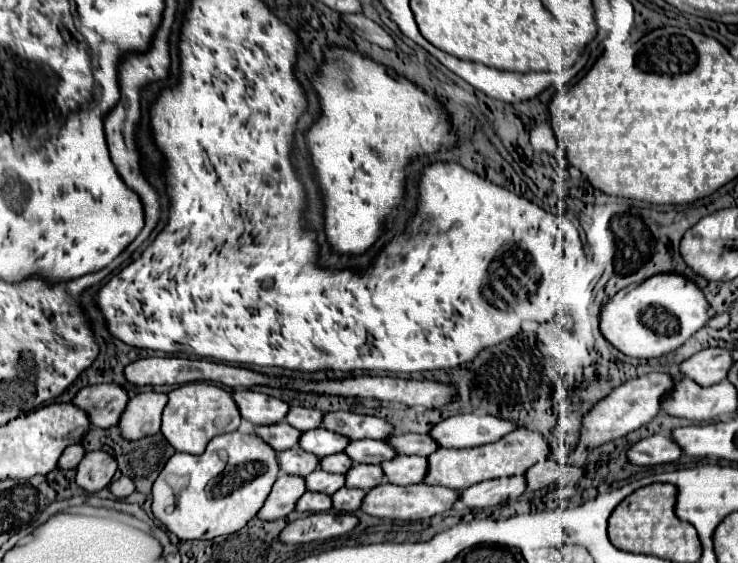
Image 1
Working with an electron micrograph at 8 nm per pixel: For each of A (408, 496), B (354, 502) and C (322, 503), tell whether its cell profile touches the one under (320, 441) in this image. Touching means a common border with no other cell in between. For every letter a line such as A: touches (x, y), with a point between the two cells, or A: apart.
A: apart
B: apart
C: apart

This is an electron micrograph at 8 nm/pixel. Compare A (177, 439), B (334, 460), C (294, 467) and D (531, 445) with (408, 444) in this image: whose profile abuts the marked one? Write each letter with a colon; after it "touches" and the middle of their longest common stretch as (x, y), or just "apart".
A: apart
B: apart
C: apart
D: touches (432, 452)

